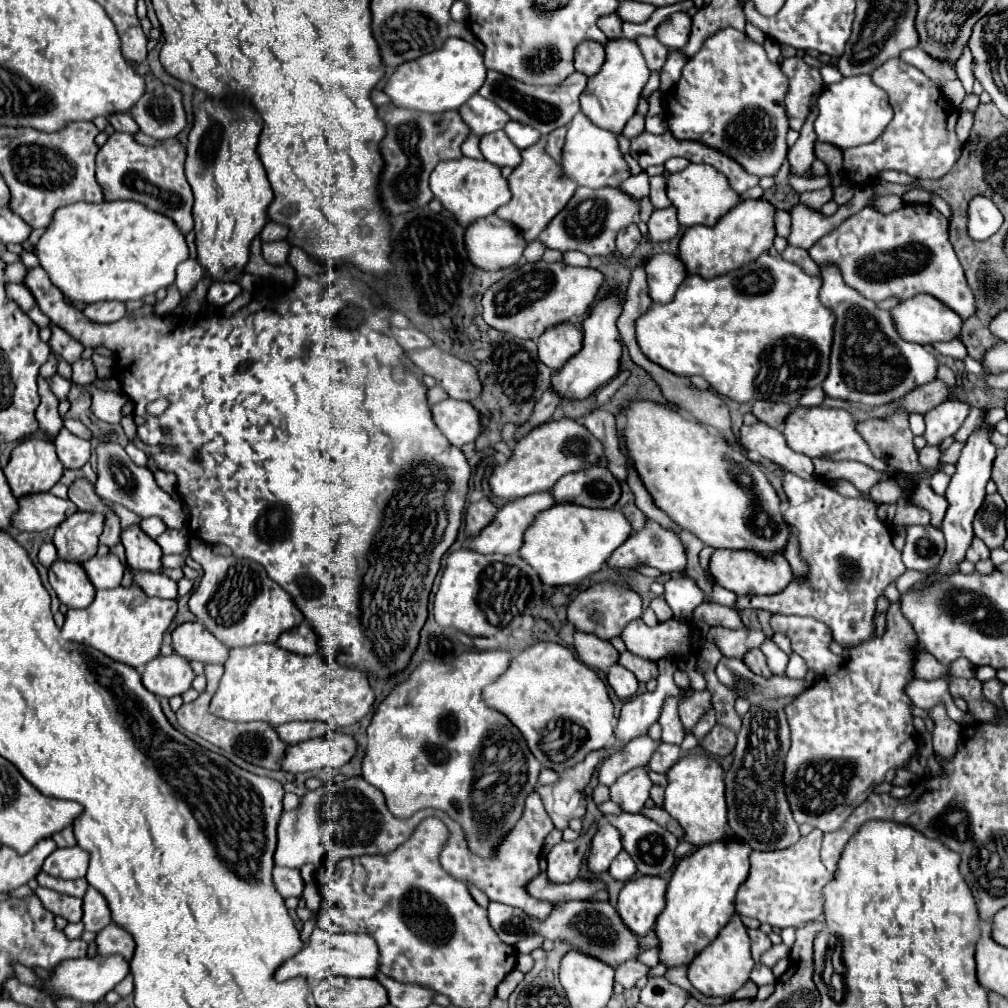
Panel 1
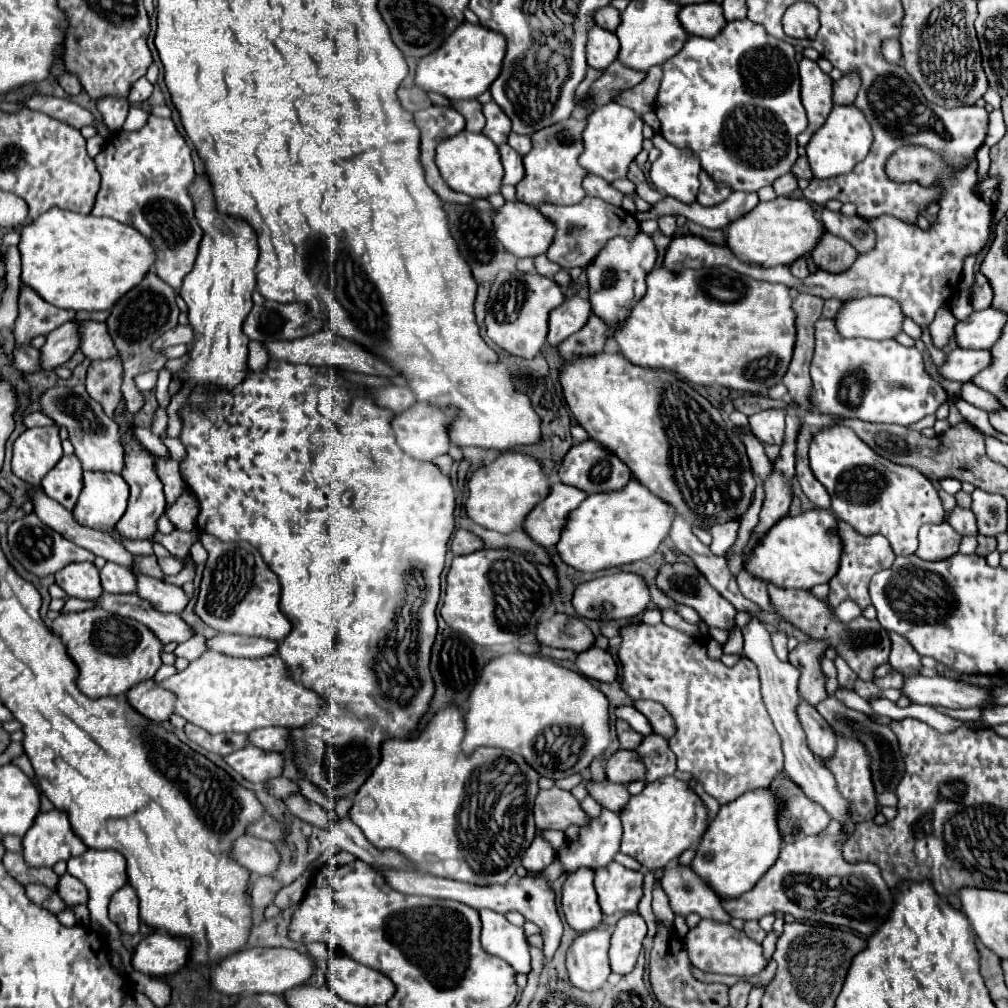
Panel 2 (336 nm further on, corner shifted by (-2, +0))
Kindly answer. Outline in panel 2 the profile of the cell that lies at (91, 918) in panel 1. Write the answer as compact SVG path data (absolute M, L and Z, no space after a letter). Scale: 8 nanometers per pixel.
M70 874L60 876L58 894L62 896L62 900L66 900L66 904L86 904L88 902L86 886Z

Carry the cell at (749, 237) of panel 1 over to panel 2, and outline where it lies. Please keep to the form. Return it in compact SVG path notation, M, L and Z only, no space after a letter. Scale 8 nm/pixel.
M778 196L770 202L760 202L754 210L730 222L726 228L726 246L738 260L746 264L770 268L790 264L796 260L796 256L810 254L822 232L824 226L814 218L814 210L806 200Z

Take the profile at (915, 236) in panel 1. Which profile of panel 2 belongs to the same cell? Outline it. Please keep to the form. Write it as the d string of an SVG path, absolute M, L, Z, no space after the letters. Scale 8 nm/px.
M906 144L898 148L888 160L886 160L886 174L890 180L918 180L921 185L928 187L938 186L940 198L938 206L940 212L936 216L936 222L930 224L930 228L922 230L914 224L908 224L894 216L878 216L874 220L868 220L868 226L876 234L876 246L868 252L858 254L852 268L840 274L830 274L824 270L816 270L805 279L798 279L788 270L788 266L774 266L774 268L762 268L740 262L726 246L712 246L706 240L698 236L676 236L664 254L664 268L670 272L680 272L688 266L692 268L710 268L710 266L728 266L740 274L756 272L754 278L768 280L768 282L782 282L786 286L794 286L799 292L806 292L822 298L838 298L838 300L856 300L864 296L890 296L900 302L902 312L912 318L918 326L928 328L940 308L950 304L960 278L962 278L962 262L968 254L980 252L986 244L988 226L990 226L990 206L972 192L972 186L976 184L976 168L978 160L970 158L968 164L956 168L944 160L942 154L918 146L918 144Z

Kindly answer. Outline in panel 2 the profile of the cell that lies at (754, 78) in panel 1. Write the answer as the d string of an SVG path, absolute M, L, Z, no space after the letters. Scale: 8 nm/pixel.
M734 20L714 38L690 36L682 50L662 64L662 70L664 76L654 108L662 124L660 134L672 146L690 150L714 180L726 182L734 190L758 192L762 186L770 186L778 176L790 172L798 158L796 136L808 124L800 102L800 78L792 44L776 40L760 24Z

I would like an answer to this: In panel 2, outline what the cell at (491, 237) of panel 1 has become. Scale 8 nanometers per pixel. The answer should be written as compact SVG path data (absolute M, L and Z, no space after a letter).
M506 202L492 214L494 234L516 258L544 254L554 238L554 226L528 204Z

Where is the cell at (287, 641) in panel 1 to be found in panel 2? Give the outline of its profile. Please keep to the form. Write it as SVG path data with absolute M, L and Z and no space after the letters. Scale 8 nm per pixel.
M220 634L210 640L210 650L218 650L222 654L240 658L262 658L266 654L274 654L278 650L278 642L266 638Z

